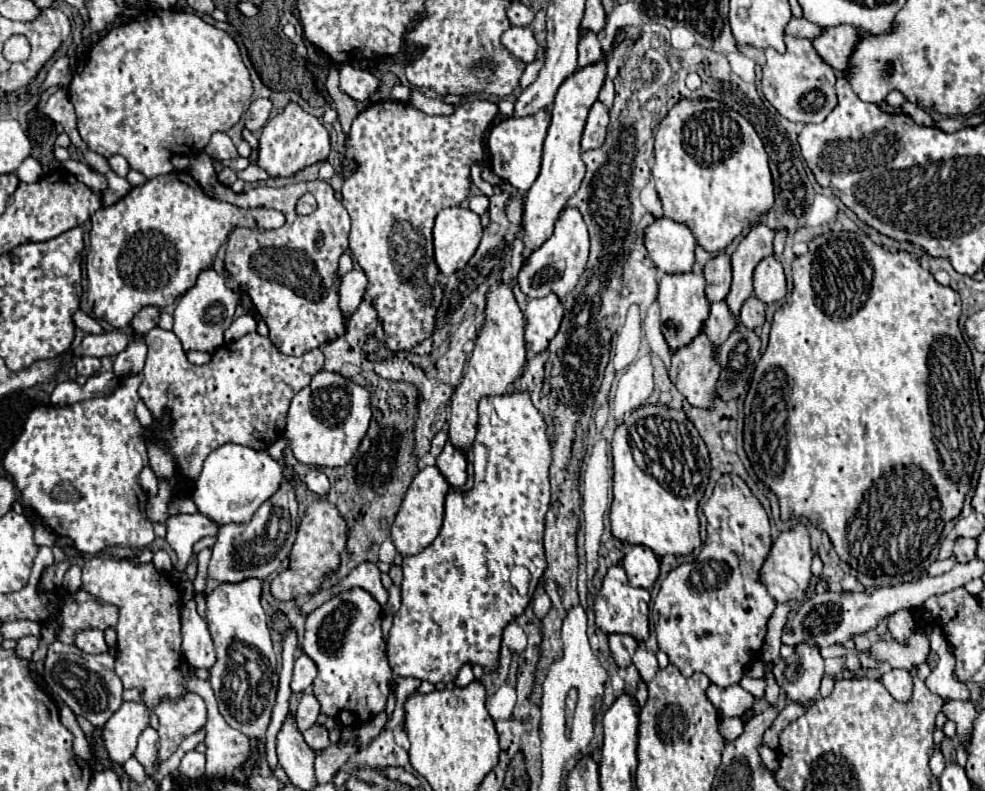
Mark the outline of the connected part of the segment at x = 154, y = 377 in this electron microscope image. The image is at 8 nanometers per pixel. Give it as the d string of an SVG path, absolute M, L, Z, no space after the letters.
M152 328L144 336L144 342L148 346L148 360L144 366L144 380L138 388L138 394L152 412L154 420L160 422L164 414L170 414L172 422L162 428L162 434L176 462L176 474L180 476L182 482L186 482L186 486L182 488L184 492L190 492L192 486L196 484L204 458L222 444L232 442L250 446L254 450L268 450L272 442L282 438L290 400L310 384L312 376L320 372L324 364L324 356L318 348L304 352L302 356L286 356L268 336L260 336L258 332L250 332L236 342L222 344L222 348L218 348L212 354L212 360L204 366L196 366L186 360L186 352L180 346L180 340L176 338L174 332Z

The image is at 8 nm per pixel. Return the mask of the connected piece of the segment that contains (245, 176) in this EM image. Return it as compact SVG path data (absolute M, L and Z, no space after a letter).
M250 164L250 166L246 168L246 170L238 172L238 178L242 178L244 182L256 182L256 180L270 180L268 172L266 172L266 170L262 170L262 168L258 168L256 164Z

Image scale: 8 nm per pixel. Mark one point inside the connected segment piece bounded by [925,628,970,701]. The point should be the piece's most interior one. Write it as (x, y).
(941, 681)

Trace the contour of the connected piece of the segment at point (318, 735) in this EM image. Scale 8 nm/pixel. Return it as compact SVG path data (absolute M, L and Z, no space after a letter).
M318 724L308 728L302 736L312 750L324 750L326 746L332 745L332 742L328 740L328 732L324 730L324 726L318 726Z

